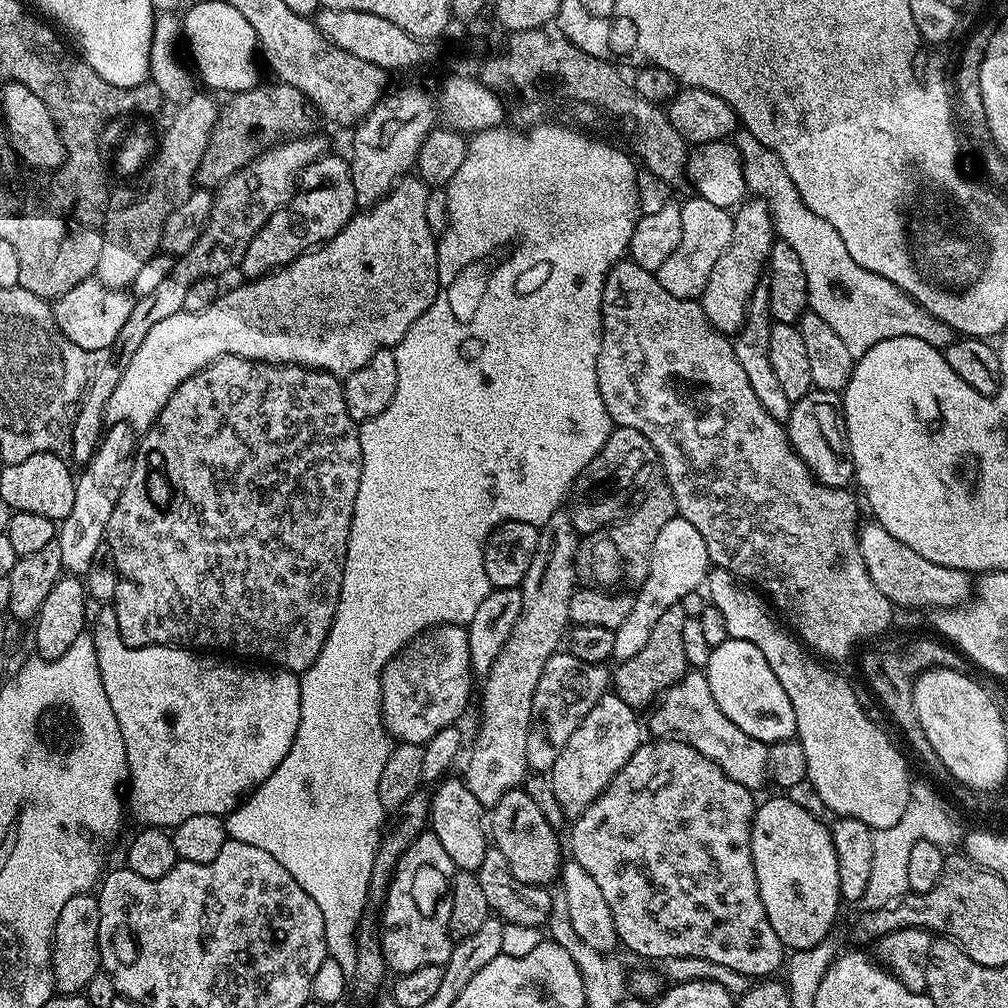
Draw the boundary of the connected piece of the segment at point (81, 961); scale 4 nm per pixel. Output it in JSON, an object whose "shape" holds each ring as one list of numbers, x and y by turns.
{"shape":[[81,894,70,898,70,902,66,902,66,906,62,906,62,914,58,914,58,922,56,923,56,929,52,935,52,982,55,991,60,994,80,994,83,993,84,987,90,982,90,978,94,978,94,974,101,971,100,967,100,947,98,946,98,918,100,917,100,902,95,895]]}

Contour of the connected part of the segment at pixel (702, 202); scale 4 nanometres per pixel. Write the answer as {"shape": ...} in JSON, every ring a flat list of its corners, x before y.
{"shape":[[693,195,692,200,680,204,682,214,682,242,674,249,674,254,662,262,656,271,658,282,662,282,665,290,670,290,674,298,695,300,704,295,706,282,710,282,710,270,714,270,714,262,722,258,726,246,730,246,732,237,733,213,722,206,714,206,714,202,706,202,706,198]]}

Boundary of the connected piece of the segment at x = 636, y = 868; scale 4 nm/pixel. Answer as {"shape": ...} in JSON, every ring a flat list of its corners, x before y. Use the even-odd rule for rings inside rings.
{"shape":[[652,738,648,741,641,743,638,750,634,750,634,754,630,758,630,762,626,762,626,766,622,766,622,770,618,770,618,774,608,784,607,790,604,791,594,803,587,808,581,816,575,817,572,828,572,852,570,852,571,859,578,862,578,866,583,866,590,878,594,878,595,884,601,888,602,895,606,897,606,902,610,906,610,914,614,914,614,930,616,931,617,941,621,945,625,944,630,951,636,956,641,956,644,960,657,960,663,962,665,960,673,960,674,958,706,958,706,962,718,962,718,966,730,966,730,970,738,970,738,974,749,978,768,978,776,971,781,971,782,965,786,960,786,949,784,943,778,938,778,934,774,934,774,926,770,926,770,918,766,918,766,906,762,906,762,894,758,890,758,878,754,874,754,858,752,857,752,819,756,817,756,810,758,807,758,800,755,800,753,789,742,786,730,778,723,772,717,764,712,762,710,758,706,758,694,750,689,744,684,743,682,740,675,738]]}

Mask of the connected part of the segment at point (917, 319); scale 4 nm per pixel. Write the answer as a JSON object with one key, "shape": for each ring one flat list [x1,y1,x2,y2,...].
{"shape":[[743,130,735,133,734,143,744,160,744,177,749,193,755,194,768,205,775,235,790,242,802,261,802,268,806,270,809,309,834,329,834,334,842,338,852,357,866,354,870,346,886,338,899,336,922,338,922,342,930,342,930,346,941,350,952,343,954,333,950,326,933,318,902,289,894,286,894,282,868,272,851,256,838,230,834,230,826,218,816,214,802,200,802,194,798,194,790,174,786,174,774,150,764,148,762,142,754,138,754,134]]}

